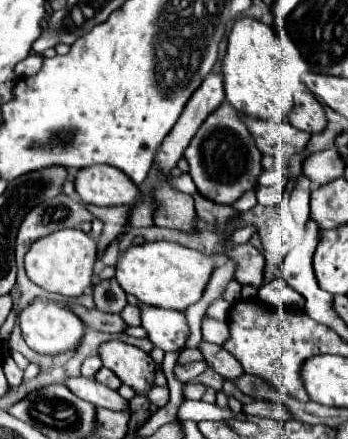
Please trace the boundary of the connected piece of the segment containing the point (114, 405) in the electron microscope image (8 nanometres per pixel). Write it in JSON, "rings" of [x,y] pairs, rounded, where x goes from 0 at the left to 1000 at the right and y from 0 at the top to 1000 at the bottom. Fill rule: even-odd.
{"rings":[[[239,854],[198,859],[187,868],[187,882],[210,900],[221,900],[227,909],[256,913],[256,918],[267,918],[279,927],[307,927],[307,932],[325,932],[325,936],[359,936],[359,932],[371,932],[371,918],[336,891],[302,882],[296,872],[284,872],[267,859],[239,859]]]}

